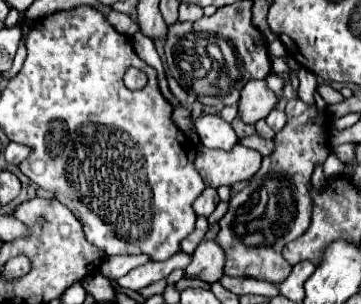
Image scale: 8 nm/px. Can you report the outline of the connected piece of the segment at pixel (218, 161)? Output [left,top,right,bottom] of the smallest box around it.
[196,143,262,187]

